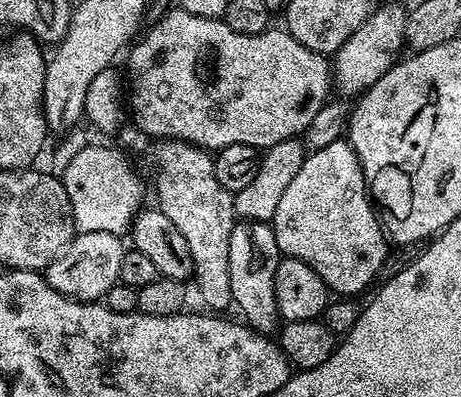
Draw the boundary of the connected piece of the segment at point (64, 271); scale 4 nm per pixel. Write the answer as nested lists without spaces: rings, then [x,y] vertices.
[[[108,231],[78,233],[70,240],[70,246],[46,266],[44,276],[47,283],[65,297],[77,301],[101,302],[108,290],[119,284],[120,262],[127,250],[122,241],[123,238],[119,234]]]

